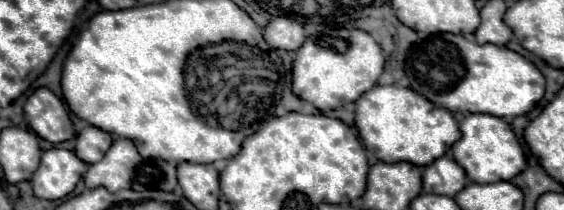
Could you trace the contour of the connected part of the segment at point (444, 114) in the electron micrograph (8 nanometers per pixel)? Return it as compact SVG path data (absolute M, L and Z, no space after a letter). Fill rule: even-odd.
M374 86L356 100L356 128L364 146L382 162L412 162L428 166L458 142L460 128L452 112L426 102L422 94L400 86Z

